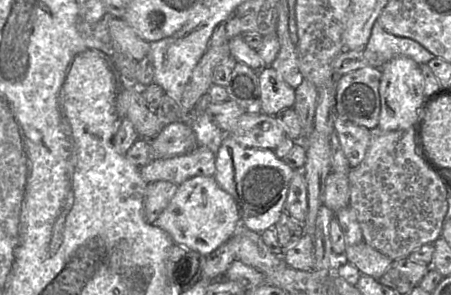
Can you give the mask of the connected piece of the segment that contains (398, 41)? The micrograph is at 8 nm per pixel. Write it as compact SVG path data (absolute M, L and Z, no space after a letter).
M376 22L372 27L371 35L365 46L365 56L373 67L377 67L386 61L397 57L406 56L418 64L428 63L435 57L419 42L393 35Z

